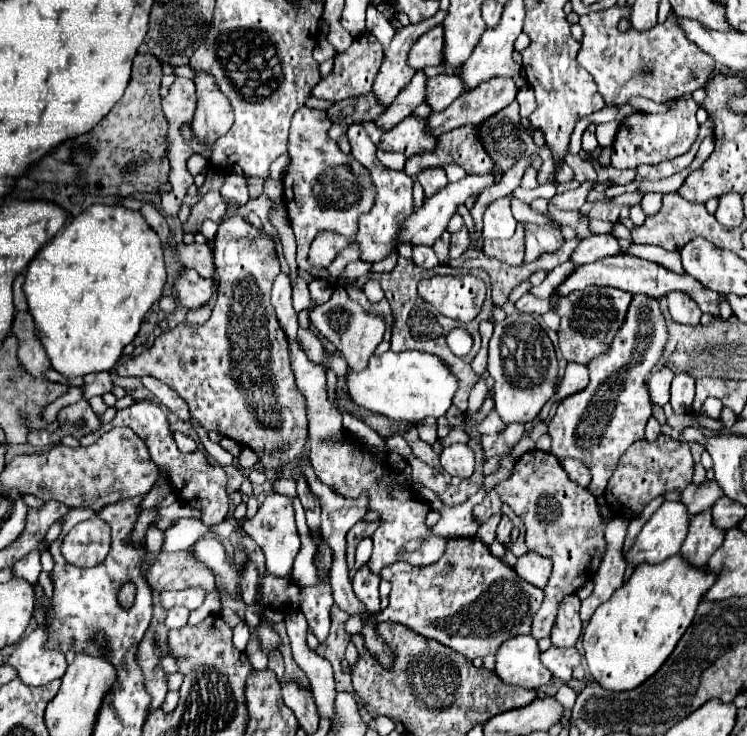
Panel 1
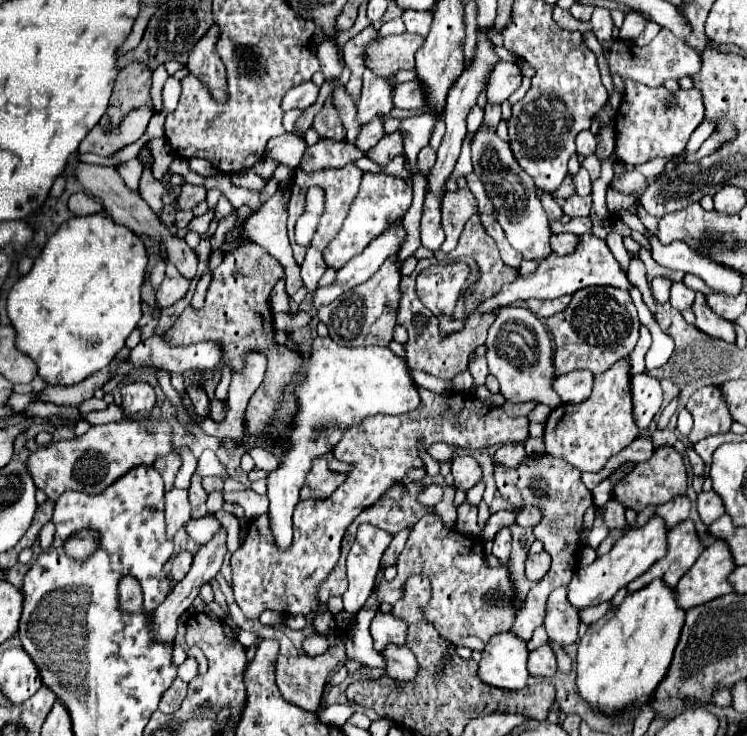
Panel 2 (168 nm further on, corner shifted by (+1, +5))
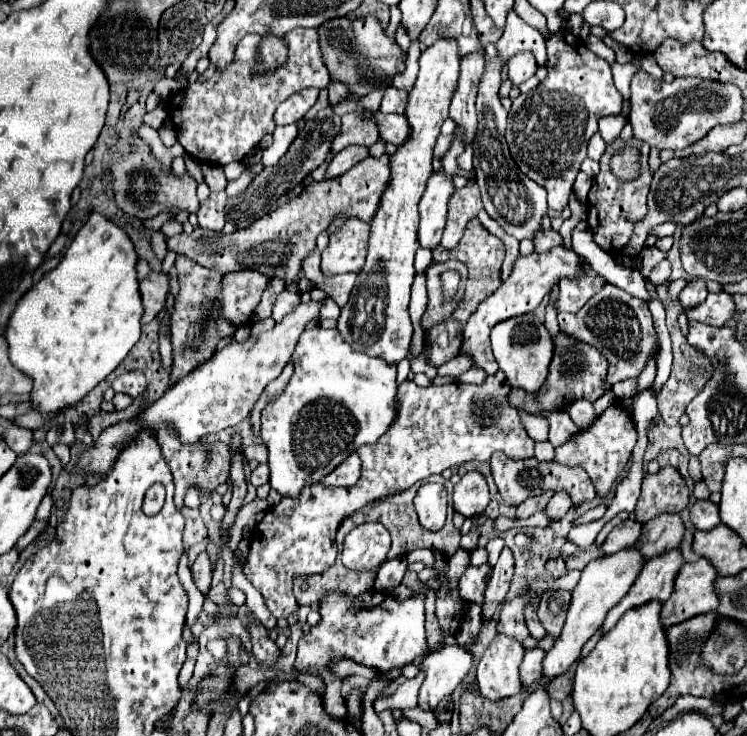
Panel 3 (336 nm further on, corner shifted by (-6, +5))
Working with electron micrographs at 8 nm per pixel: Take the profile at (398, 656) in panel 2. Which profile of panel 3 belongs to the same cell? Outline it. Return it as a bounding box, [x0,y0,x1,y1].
[418,645,474,711]

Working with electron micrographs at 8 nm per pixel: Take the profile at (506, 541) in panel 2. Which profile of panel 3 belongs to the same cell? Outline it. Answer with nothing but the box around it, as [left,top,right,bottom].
[482,547,514,619]

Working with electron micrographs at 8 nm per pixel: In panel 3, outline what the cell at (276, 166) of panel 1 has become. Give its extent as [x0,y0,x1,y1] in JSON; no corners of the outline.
[202,163,226,191]

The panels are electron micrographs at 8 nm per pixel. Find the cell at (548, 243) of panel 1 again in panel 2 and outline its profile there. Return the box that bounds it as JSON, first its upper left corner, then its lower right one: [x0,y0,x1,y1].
[471,125,551,261]

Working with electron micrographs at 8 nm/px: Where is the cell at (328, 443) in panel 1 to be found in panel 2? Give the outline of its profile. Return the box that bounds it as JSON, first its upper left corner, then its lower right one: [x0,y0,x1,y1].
[343,525,391,615]

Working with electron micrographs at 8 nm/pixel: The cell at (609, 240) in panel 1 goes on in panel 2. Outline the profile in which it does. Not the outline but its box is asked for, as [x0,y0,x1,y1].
[551,233,579,255]

